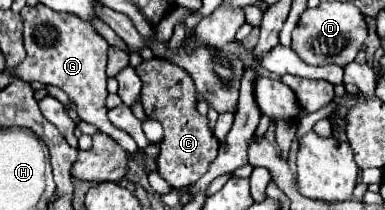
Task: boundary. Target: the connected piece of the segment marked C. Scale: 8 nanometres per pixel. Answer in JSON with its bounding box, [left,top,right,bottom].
[136,58,218,188]

